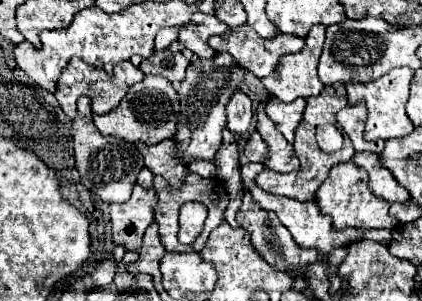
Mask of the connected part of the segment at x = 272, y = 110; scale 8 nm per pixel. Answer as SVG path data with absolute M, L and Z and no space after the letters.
M268 99L266 115L274 121L276 129L286 137L288 143L294 143L294 129L302 120L306 99L294 99L290 103L282 103L278 99Z

